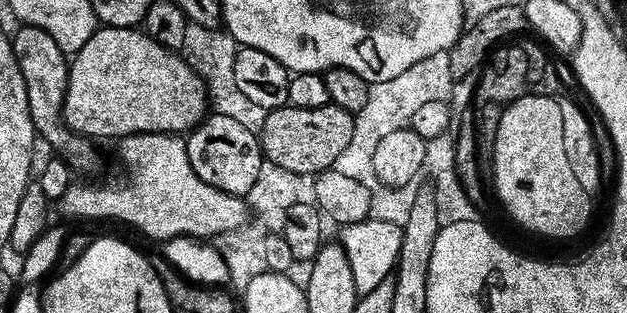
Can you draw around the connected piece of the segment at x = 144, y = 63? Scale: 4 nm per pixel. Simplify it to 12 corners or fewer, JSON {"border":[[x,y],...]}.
{"border":[[138,27],[69,60],[62,120],[91,141],[189,133],[205,83]]}

